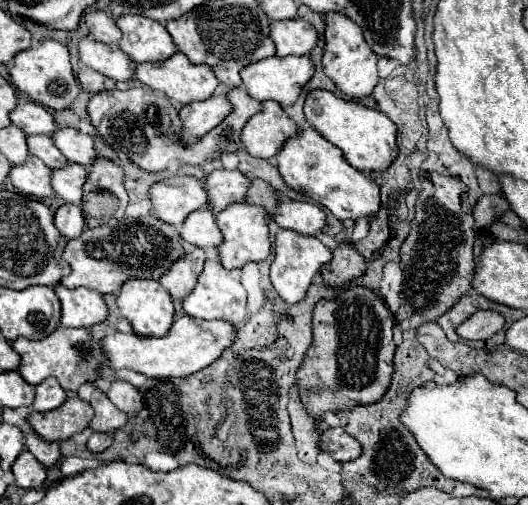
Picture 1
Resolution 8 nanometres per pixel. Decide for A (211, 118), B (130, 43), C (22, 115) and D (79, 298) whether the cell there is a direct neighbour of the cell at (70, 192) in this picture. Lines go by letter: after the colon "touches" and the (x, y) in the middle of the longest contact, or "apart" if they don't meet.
A: apart
B: apart
C: apart
D: apart

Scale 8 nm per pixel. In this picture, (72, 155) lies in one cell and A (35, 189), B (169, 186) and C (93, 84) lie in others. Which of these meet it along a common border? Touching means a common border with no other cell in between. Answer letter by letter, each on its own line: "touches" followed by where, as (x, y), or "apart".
A: apart
B: apart
C: apart

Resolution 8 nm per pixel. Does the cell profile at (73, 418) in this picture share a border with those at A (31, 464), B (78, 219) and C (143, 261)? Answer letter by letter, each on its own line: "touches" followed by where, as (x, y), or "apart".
A: apart
B: apart
C: apart

